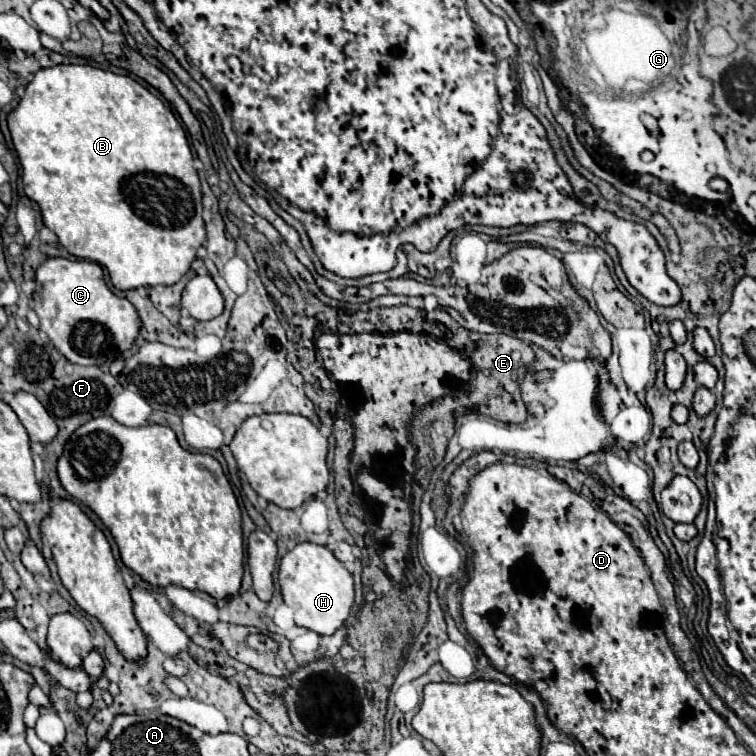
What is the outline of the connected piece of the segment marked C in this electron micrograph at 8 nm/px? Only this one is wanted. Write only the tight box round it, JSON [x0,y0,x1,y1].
[33,257,143,363]

